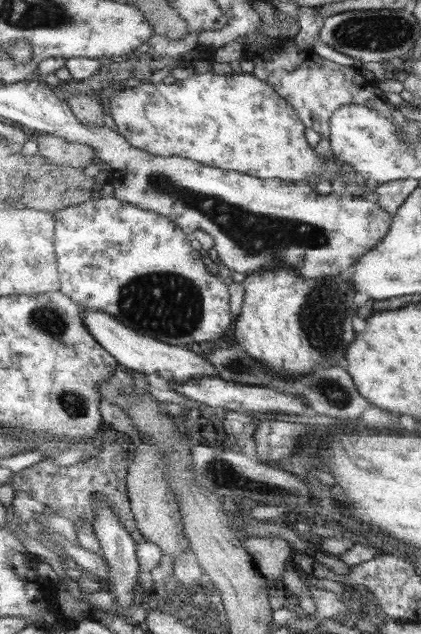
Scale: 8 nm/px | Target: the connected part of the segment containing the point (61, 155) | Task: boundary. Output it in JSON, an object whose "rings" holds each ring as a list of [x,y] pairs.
{"rings":[[[43,133],[37,137],[39,153],[58,165],[76,166],[78,169],[92,165],[97,153],[92,147],[80,143],[72,143]]]}

